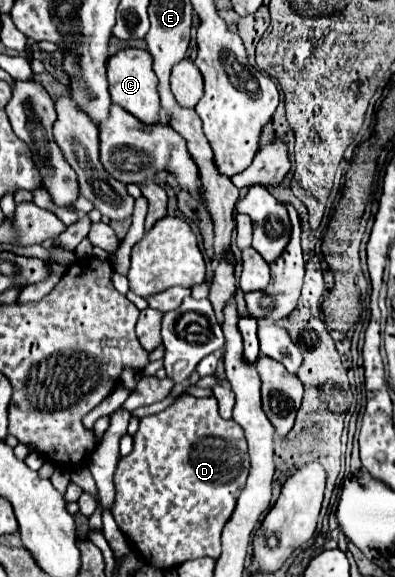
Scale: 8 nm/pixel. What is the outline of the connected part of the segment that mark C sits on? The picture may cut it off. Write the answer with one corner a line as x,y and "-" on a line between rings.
124,47
108,59
108,83
110,97
116,105
124,107
128,113
138,117
142,123
158,123
160,119
160,99
158,99
158,79
152,71
152,57
148,49

